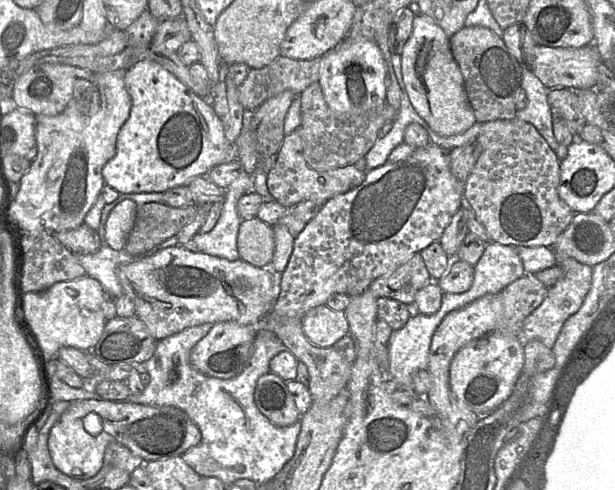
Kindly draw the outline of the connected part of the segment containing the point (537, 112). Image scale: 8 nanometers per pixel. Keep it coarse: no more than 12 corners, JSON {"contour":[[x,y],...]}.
{"contour":[[526,61],[522,89],[527,105],[516,118],[533,125],[555,152],[549,89]]}

